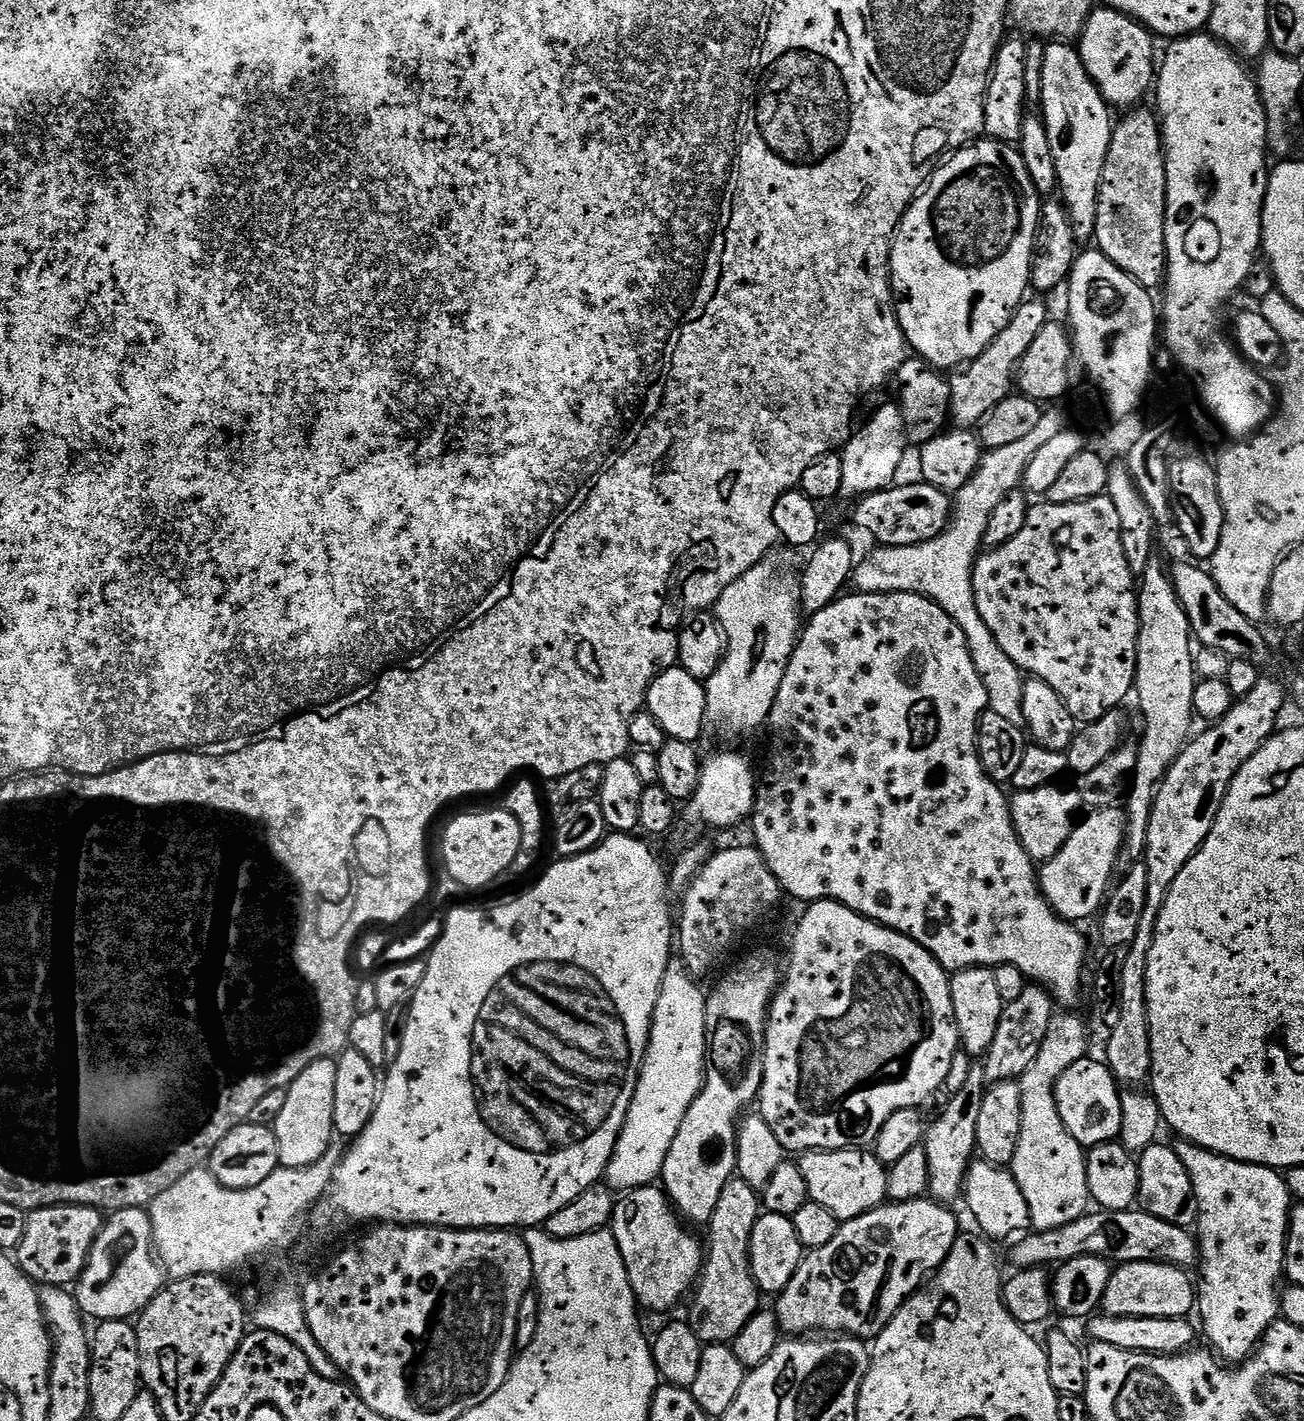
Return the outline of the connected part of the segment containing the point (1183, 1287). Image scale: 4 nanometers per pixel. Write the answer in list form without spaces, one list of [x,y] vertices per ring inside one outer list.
[[[1164,1263],[1119,1265],[1107,1284],[1101,1309],[1107,1316],[1187,1317],[1196,1306],[1196,1286],[1185,1269]]]

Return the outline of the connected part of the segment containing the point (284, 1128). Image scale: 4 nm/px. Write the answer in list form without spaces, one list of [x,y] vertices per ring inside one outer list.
[[[335,1059],[319,1060],[288,1085],[286,1104],[274,1125],[281,1168],[305,1168],[317,1164],[334,1144]]]

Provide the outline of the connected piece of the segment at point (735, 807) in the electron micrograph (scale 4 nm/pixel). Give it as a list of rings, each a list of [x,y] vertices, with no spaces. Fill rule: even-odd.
[[[712,756],[703,761],[698,790],[687,801],[682,816],[692,824],[709,824],[712,828],[732,828],[749,819],[756,807],[758,776],[752,773],[744,756]]]

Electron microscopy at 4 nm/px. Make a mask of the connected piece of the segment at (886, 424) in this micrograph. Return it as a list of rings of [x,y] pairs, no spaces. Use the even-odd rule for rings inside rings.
[[[899,403],[884,404],[864,425],[857,427],[842,449],[842,486],[840,496],[863,498],[874,492],[883,492],[895,485],[898,462],[902,462],[906,451],[906,429],[904,415]]]

